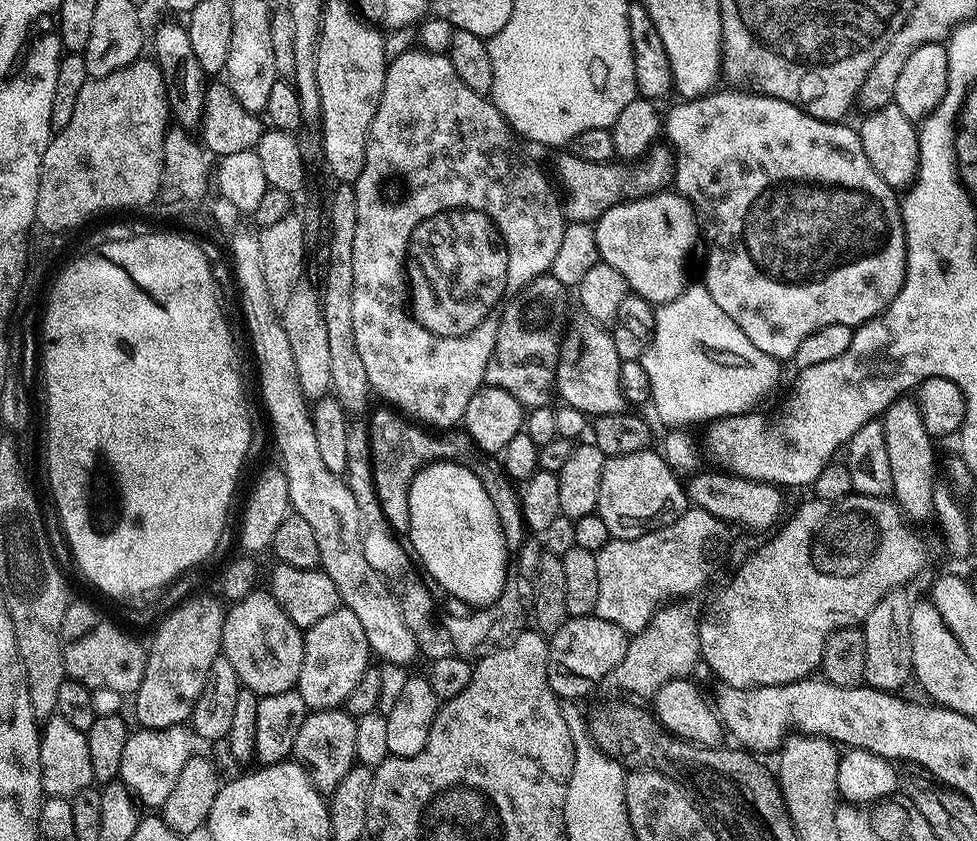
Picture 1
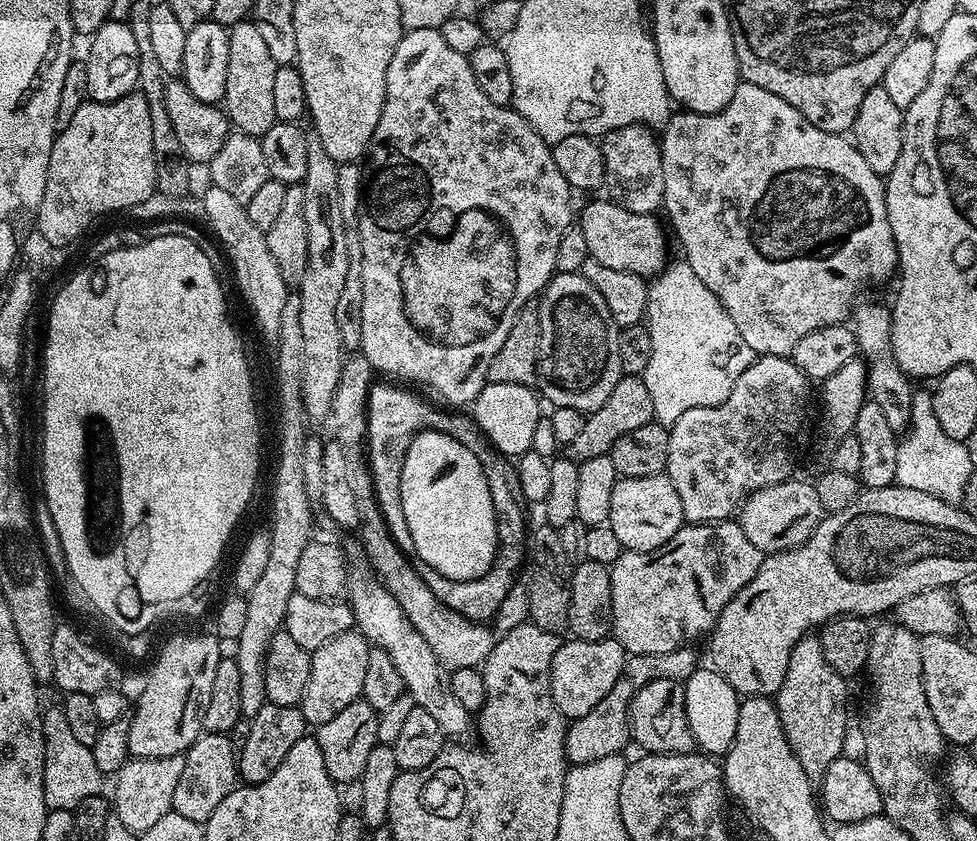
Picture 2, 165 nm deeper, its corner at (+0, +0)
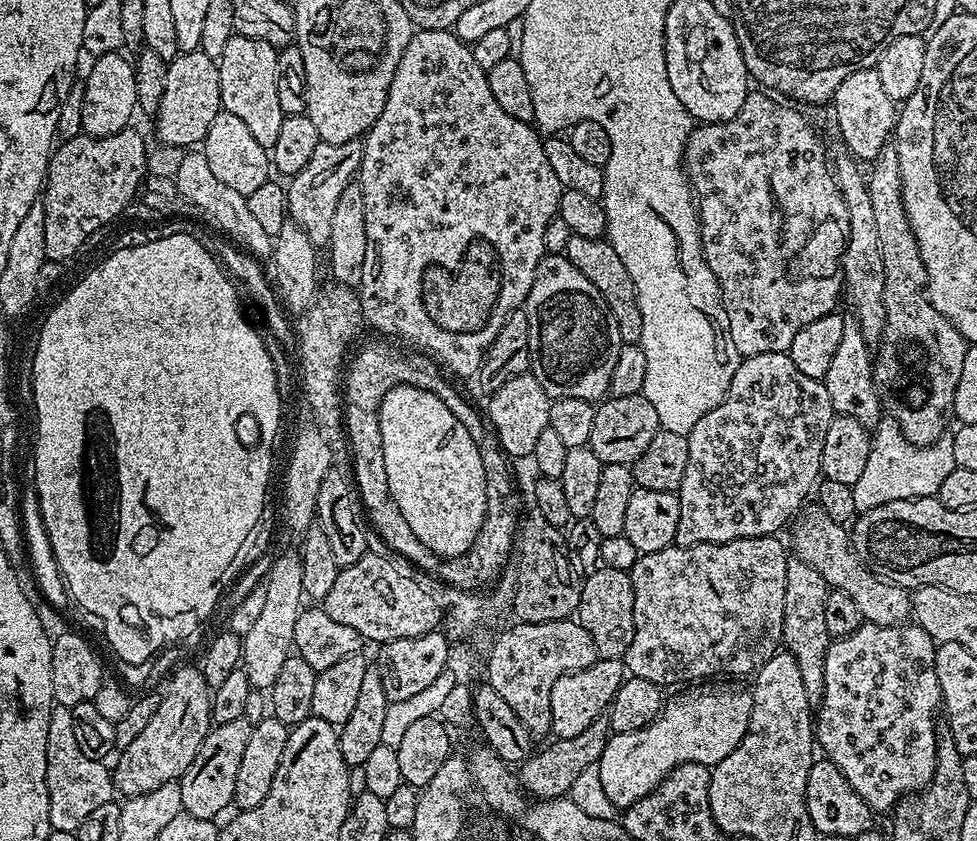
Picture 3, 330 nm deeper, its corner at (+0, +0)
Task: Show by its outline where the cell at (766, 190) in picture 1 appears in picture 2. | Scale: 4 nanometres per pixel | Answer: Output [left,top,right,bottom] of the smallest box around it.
[659,82,897,357]

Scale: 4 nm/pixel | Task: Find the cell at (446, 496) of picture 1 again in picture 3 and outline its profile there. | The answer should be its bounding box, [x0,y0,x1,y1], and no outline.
[378,384,488,562]

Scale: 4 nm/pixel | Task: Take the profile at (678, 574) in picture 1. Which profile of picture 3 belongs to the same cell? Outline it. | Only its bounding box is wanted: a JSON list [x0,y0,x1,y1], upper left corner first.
[622,535,790,686]

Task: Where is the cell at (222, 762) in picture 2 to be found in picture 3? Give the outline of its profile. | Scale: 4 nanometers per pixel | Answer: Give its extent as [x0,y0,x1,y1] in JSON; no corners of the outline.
[178,718,252,820]

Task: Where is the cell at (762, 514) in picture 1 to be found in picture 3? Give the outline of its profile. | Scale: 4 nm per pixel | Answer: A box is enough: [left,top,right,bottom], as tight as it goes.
[790,503,912,626]

